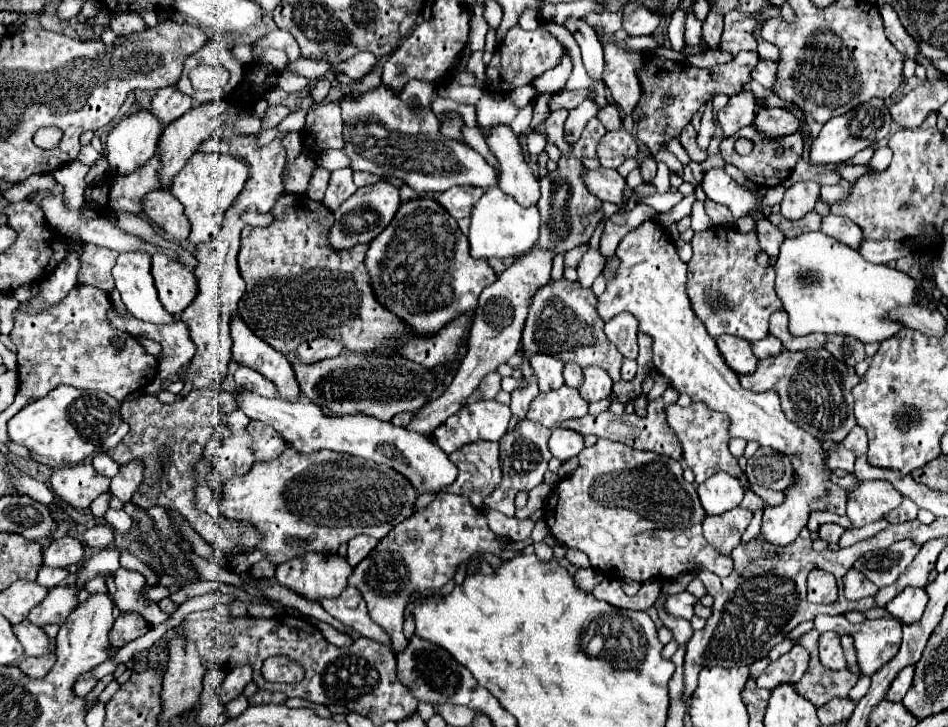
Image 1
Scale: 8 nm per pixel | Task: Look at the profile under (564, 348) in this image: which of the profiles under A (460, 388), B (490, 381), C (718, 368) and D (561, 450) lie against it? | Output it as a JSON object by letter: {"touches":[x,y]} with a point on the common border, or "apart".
{"A":{"touches":[528,310]},"B":"apart","C":{"touches":[597,312]},"D":"apart"}

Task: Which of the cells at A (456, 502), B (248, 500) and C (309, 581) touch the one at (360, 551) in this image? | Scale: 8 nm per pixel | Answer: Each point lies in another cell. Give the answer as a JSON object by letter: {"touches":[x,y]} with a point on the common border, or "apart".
{"A":{"touches":[367,554]},"B":{"touches":[363,535]},"C":{"touches":[348,562]}}

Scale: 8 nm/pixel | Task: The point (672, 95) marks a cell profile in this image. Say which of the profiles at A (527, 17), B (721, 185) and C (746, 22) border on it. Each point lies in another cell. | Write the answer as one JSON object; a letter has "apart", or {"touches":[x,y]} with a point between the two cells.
{"A":"apart","B":"apart","C":{"touches":[746,50]}}

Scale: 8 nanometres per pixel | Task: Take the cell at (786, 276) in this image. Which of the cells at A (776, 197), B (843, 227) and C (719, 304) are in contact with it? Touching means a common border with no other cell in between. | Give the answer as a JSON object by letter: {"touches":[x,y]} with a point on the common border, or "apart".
{"A":"apart","B":{"touches":[837,240]},"C":{"touches":[774,287]}}

